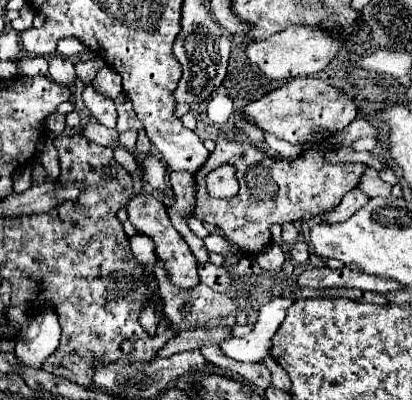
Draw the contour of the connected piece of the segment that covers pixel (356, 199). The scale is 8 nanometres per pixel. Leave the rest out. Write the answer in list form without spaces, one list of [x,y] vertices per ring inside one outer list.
[[[354,188],[354,190],[350,190],[350,194],[346,194],[346,196],[342,198],[342,202],[336,206],[336,210],[332,210],[332,212],[328,212],[328,214],[324,216],[324,222],[326,222],[326,224],[344,222],[344,220],[348,220],[358,208],[362,208],[366,202],[368,202],[368,196],[362,194],[358,188]]]

